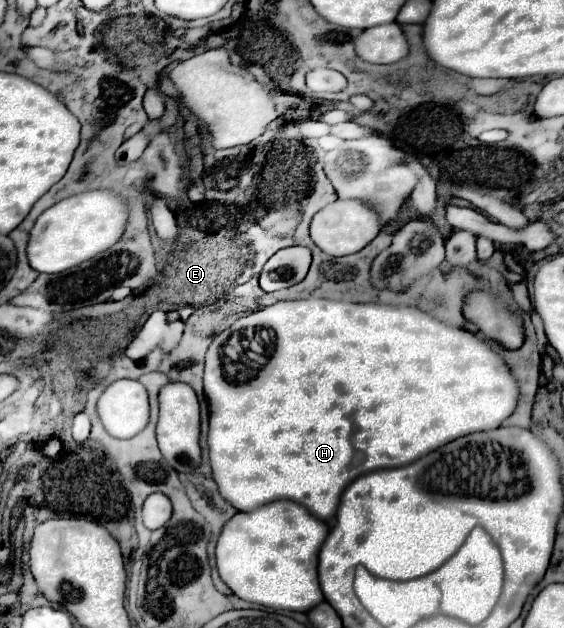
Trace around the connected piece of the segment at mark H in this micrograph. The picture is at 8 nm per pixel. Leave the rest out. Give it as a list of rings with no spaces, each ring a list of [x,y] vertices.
[[[306,298],[294,302],[276,302],[268,308],[262,308],[252,314],[264,314],[258,318],[262,326],[270,326],[276,334],[276,350],[272,360],[262,368],[262,372],[246,382],[246,384],[230,384],[224,378],[214,374],[214,350],[206,354],[206,370],[204,370],[204,392],[210,404],[210,432],[208,432],[208,446],[210,446],[210,466],[212,476],[218,484],[218,490],[226,502],[230,502],[240,512],[250,512],[258,506],[264,506],[274,500],[294,500],[306,506],[314,516],[320,520],[330,520],[336,516],[338,502],[346,486],[356,480],[358,476],[380,470],[380,468],[398,468],[406,466],[446,442],[460,438],[462,434],[472,434],[478,430],[492,430],[498,428],[518,404],[518,382],[510,374],[506,362],[492,350],[486,340],[476,338],[470,330],[452,328],[444,322],[432,318],[428,312],[416,306],[390,306],[390,304],[352,304],[352,302],[338,302],[338,300],[322,300],[322,298]]]

